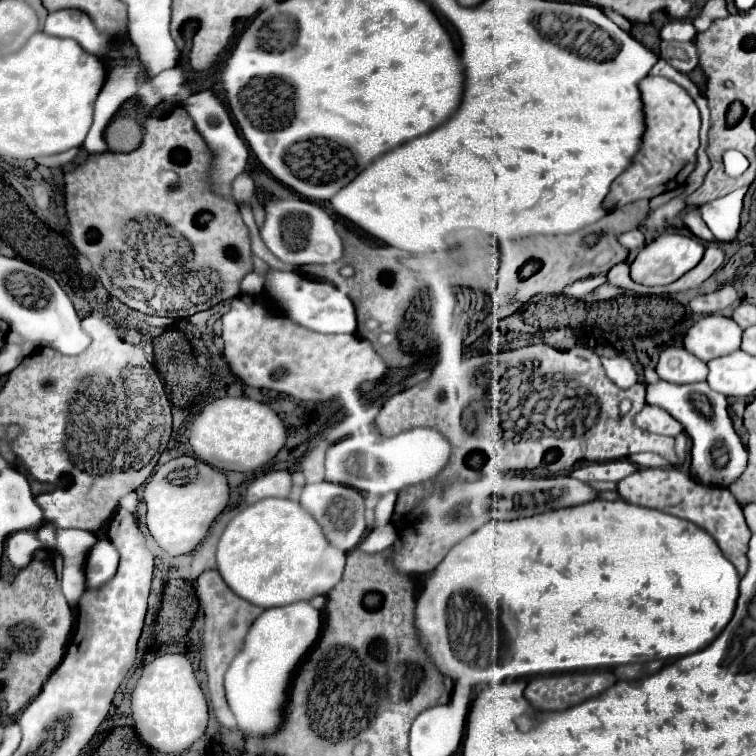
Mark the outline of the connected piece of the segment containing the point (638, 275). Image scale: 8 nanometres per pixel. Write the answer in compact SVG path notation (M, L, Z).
M662 234L654 242L646 244L634 262L630 264L630 278L644 286L666 286L682 278L686 272L690 272L704 256L704 244L702 240L694 236L682 236L682 234Z

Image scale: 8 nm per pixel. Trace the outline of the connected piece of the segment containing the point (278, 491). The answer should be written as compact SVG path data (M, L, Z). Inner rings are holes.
M286 470L270 472L270 474L254 480L254 482L248 486L246 502L248 502L248 504L254 504L254 502L264 500L264 498L270 498L270 496L274 496L274 498L288 498L290 488L292 488L290 472L286 472Z

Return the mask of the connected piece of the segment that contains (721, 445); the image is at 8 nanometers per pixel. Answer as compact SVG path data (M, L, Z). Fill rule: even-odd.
M660 380L658 384L646 384L646 402L648 404L656 404L662 406L670 416L674 416L686 430L686 434L690 438L694 438L694 448L692 448L692 462L690 462L690 472L692 476L702 482L702 484L710 484L710 486L722 486L728 488L730 484L734 484L742 472L746 470L746 462L748 462L748 454L738 438L738 434L734 432L732 424L730 424L730 416L728 416L728 402L724 398L724 394L714 392L706 382L698 382L698 384L670 384ZM694 394L704 394L710 402L712 408L712 416L704 416L696 406L694 406Z

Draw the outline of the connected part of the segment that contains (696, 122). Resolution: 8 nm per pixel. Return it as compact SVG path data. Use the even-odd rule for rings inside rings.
M646 76L640 82L644 114L646 114L646 132L640 146L640 152L634 156L632 166L616 178L612 190L606 198L606 210L616 206L630 204L640 198L654 198L666 190L682 186L696 168L696 150L700 146L700 112L690 94L676 82L662 76Z

